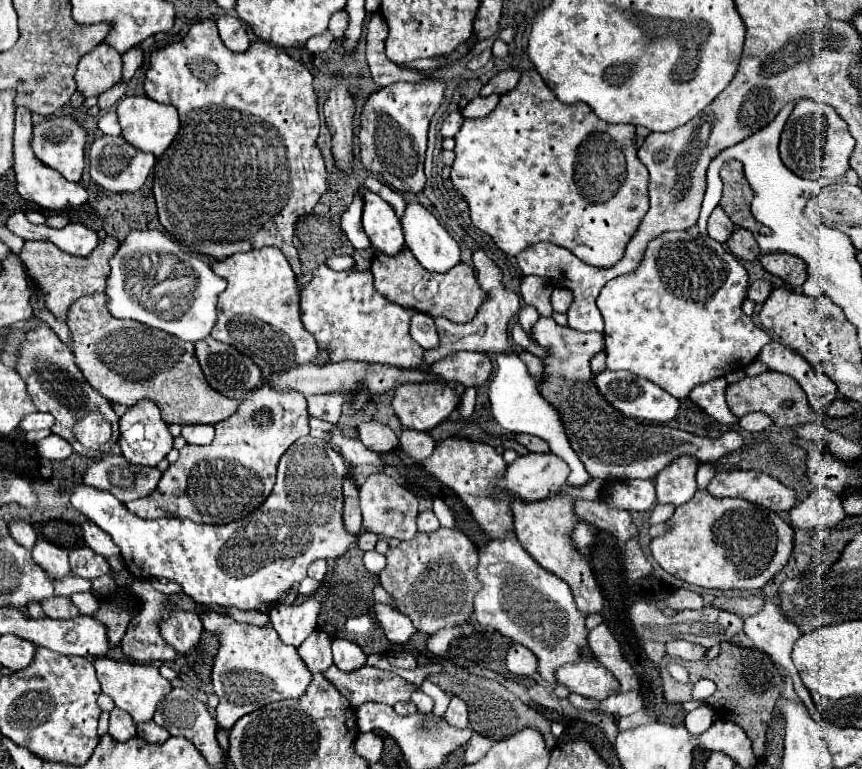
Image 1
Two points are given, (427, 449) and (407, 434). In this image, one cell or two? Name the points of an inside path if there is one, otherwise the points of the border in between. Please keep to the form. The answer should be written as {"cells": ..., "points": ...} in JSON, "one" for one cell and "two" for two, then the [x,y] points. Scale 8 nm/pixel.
{"cells":"one","points":[[427,442]]}

